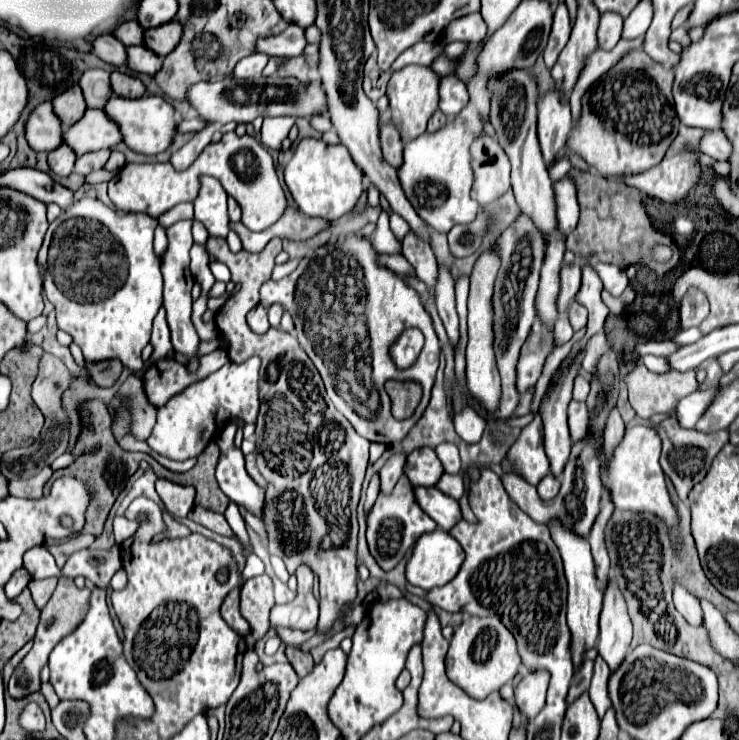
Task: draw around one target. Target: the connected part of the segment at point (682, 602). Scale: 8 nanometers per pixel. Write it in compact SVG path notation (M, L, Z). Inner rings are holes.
M674 586L674 604L676 604L676 610L688 620L688 624L702 626L700 600L690 596L682 586Z

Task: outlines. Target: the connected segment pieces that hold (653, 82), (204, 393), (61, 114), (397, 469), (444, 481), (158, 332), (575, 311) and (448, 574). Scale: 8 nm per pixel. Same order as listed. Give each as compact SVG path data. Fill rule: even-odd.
M628 52L582 96L580 120L572 126L566 146L604 178L636 174L664 158L678 126L672 108L672 70L654 62L646 52Z
M250 358L244 364L224 364L220 370L212 372L206 380L200 380L184 390L184 394L174 396L166 406L158 410L156 426L146 440L146 444L170 458L170 460L188 460L198 458L204 448L214 442L220 430L232 422L256 422L260 398L258 398L258 368L260 358Z
M74 84L74 88L68 88L68 90L64 90L62 94L54 96L54 98L52 98L52 108L54 108L54 114L56 114L56 116L60 118L60 122L62 122L62 128L68 128L68 126L74 124L76 120L80 120L80 116L82 116L84 110L86 110L86 104L84 104L80 86Z
M394 454L394 456L388 458L388 462L382 466L382 470L380 470L380 492L382 492L382 494L392 492L392 488L396 486L398 478L402 476L404 460L406 460L406 454Z
M442 474L436 488L446 496L458 500L464 494L464 478L460 474Z
M164 308L158 310L156 318L154 318L154 326L152 326L152 346L154 346L154 354L150 358L150 362L144 368L150 368L150 364L154 364L156 360L160 360L160 356L168 356L172 352L172 342L170 342L170 332L168 332L168 322L164 320Z
M574 302L574 304L570 306L570 310L568 310L568 320L570 320L570 326L578 332L578 330L582 330L582 328L586 326L586 318L588 318L586 308L584 308L582 304Z
M434 530L432 534L420 536L418 542L414 544L412 556L406 564L406 580L412 586L418 586L418 588L428 592L432 588L448 584L456 576L456 572L460 570L462 562L464 562L464 550L460 548L460 544L456 544L456 540L448 532Z

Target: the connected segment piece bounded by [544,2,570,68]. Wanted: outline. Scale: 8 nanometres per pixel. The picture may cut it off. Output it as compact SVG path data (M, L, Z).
M560 2L554 8L554 22L552 22L552 32L548 38L548 46L544 52L544 62L548 68L552 68L552 62L556 62L558 54L562 52L562 48L566 46L570 38L570 18L568 18L568 10L566 4Z

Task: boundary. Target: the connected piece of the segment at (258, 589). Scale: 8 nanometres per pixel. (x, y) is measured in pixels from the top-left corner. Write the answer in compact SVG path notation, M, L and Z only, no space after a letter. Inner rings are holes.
M266 574L250 578L240 592L240 612L252 626L252 632L246 636L248 648L254 648L256 640L260 640L268 632L272 606L274 606L272 578Z

